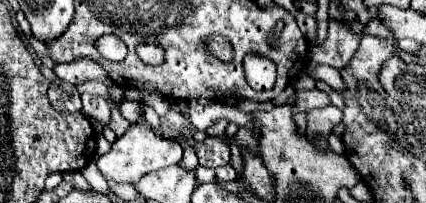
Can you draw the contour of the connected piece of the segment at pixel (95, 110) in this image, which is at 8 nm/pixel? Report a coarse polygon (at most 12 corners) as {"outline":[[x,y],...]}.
{"outline":[[83,93],[83,113],[101,127],[109,125],[109,103]]}

